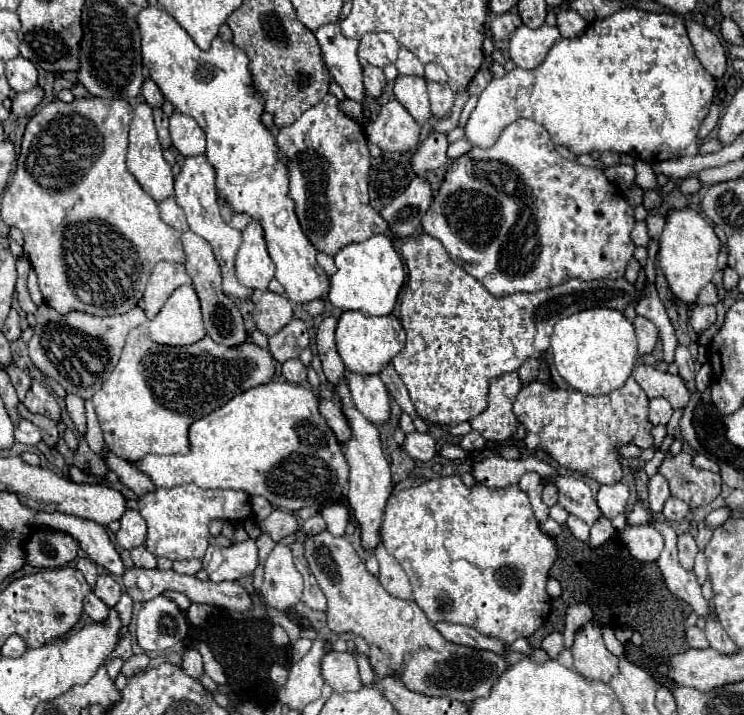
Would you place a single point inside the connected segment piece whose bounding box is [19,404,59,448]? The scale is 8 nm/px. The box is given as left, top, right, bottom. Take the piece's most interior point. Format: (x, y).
(50, 433)

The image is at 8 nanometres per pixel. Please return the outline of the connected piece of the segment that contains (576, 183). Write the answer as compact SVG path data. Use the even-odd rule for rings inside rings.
M525 118L509 124L491 148L471 148L465 156L449 164L445 180L421 226L429 236L441 240L451 260L497 298L515 292L539 292L567 278L623 278L635 250L629 238L635 226L633 206L625 202L617 186L599 168L565 160L555 150L547 130Z

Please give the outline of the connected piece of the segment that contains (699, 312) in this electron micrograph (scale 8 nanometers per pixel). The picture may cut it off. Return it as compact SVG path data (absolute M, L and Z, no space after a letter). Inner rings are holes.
M693 306L691 310L691 326L695 332L707 330L711 324L715 324L715 306Z

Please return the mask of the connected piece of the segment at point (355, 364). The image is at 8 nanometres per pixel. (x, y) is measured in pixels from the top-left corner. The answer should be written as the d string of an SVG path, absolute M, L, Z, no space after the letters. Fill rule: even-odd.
M341 312L337 322L337 350L343 358L349 372L367 376L379 374L383 366L391 362L395 354L399 354L405 346L405 330L395 314L387 316L363 316L361 312Z

